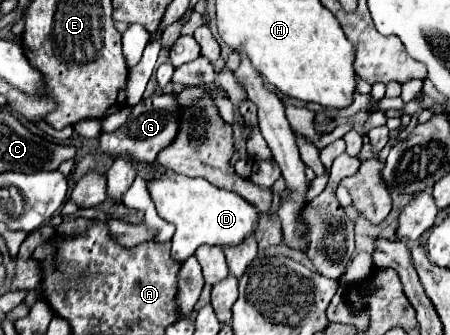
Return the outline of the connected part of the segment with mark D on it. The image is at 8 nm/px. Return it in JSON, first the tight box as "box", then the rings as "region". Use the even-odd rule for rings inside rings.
{"box":[148,172,260,262],"region":[[[162,172],[148,180],[148,190],[158,214],[176,226],[176,234],[172,238],[172,260],[176,262],[186,262],[202,244],[238,246],[258,228],[260,214],[248,200],[240,194],[216,188],[204,178]]]}

